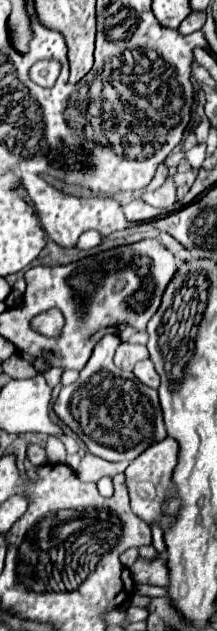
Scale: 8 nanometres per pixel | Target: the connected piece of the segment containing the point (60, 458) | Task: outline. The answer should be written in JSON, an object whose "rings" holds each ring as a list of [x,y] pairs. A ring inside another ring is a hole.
{"rings":[[[48,438],[46,454],[48,454],[48,462],[50,462],[50,464],[62,464],[62,462],[66,460],[66,456],[64,456],[64,446],[62,446],[62,442],[56,440],[56,438]]]}

